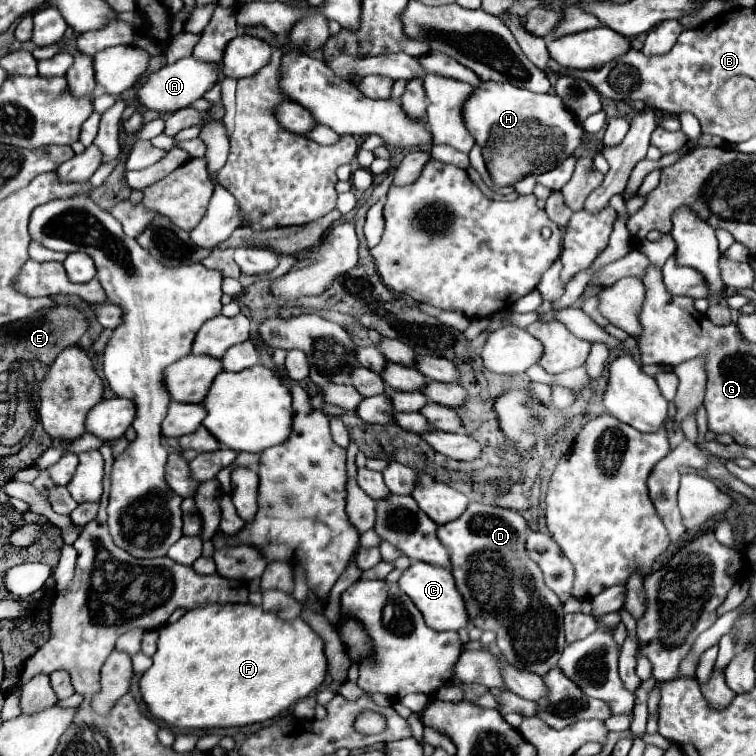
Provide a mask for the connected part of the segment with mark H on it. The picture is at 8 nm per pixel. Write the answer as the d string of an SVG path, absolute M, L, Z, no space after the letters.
M483 82L463 108L465 126L481 146L487 170L497 186L509 186L527 174L549 172L583 142L583 126L557 94L535 94L507 82Z

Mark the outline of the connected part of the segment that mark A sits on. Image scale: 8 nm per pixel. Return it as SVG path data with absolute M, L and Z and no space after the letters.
M189 56L189 58L183 58L183 60L175 62L175 64L163 66L159 72L149 74L147 82L139 90L139 100L141 100L143 106L147 106L151 110L157 110L161 114L175 112L175 110L181 110L181 108L189 106L191 102L199 100L217 82L219 82L217 64L209 64L209 62L203 62L203 60L197 60L197 58Z

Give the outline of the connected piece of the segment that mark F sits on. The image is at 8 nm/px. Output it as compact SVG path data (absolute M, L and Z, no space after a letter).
M207 604L159 630L153 666L139 678L141 696L153 718L179 730L233 728L277 718L291 704L315 692L327 672L323 640L301 620L281 620L253 604Z

